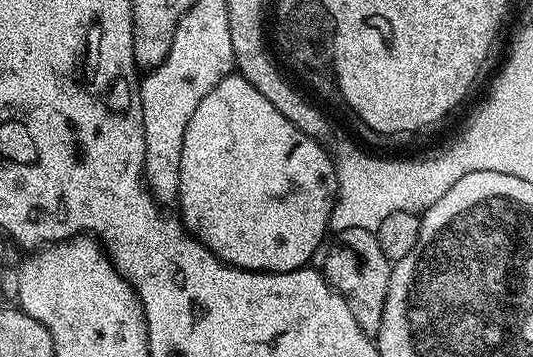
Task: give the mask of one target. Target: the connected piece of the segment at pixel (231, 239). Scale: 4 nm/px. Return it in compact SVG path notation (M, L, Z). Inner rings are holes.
M229 75L222 78L218 87L214 87L214 91L210 91L210 95L206 95L202 103L198 103L194 115L190 115L190 123L182 139L178 216L184 222L184 228L192 236L197 237L219 261L225 261L228 265L239 269L252 269L255 273L285 273L305 268L311 262L308 260L315 255L316 248L320 244L321 246L325 244L324 232L329 232L332 204L336 201L336 167L329 150L327 153L324 147L321 142L316 141L310 135L298 131L298 127L294 127L294 123L290 123L290 119L286 119L282 111L274 111L274 106L259 91L254 91L254 87L250 87L250 83L246 83L244 77Z

